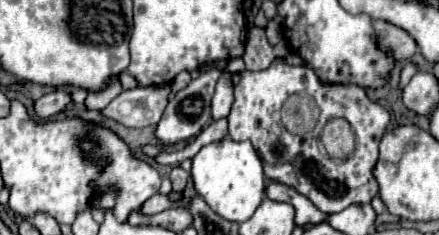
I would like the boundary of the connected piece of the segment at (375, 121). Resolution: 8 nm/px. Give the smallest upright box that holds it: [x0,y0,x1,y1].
[228,60,390,214]

